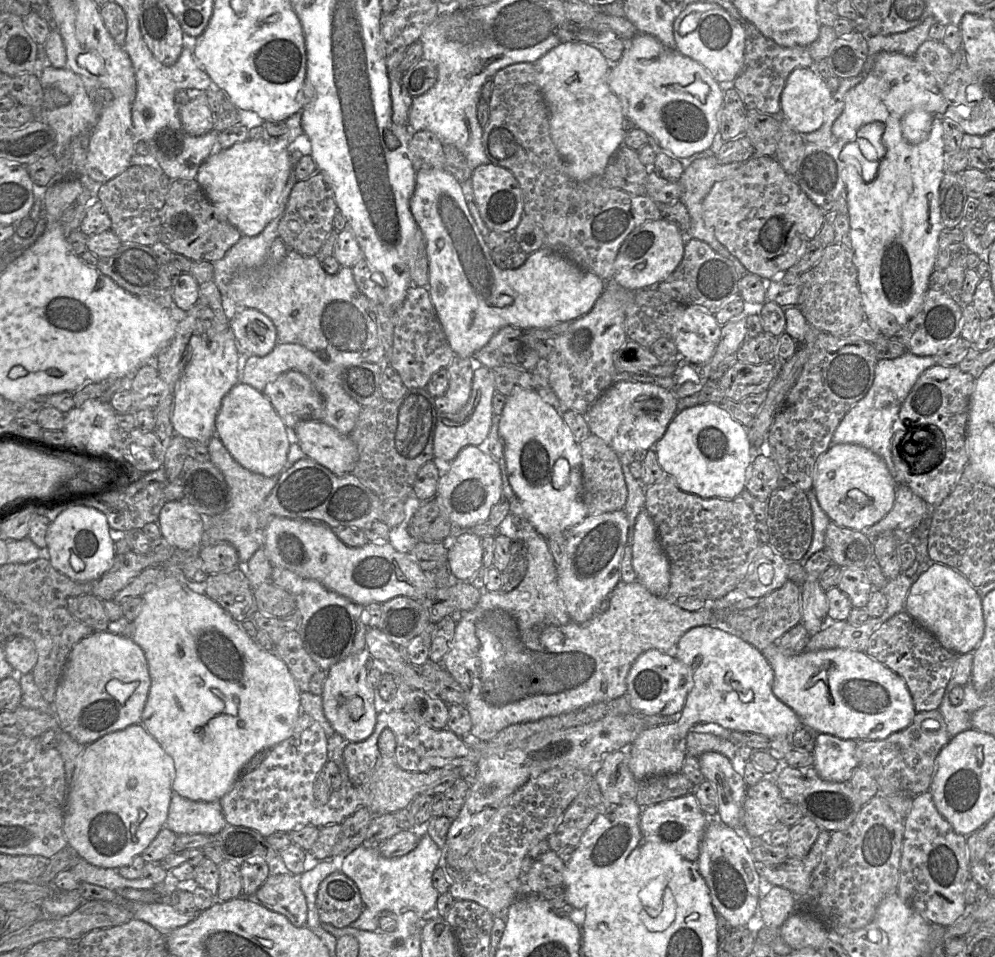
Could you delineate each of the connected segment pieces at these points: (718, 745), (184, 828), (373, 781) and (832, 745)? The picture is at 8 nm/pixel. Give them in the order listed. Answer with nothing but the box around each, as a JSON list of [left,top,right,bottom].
[[686,731,746,772],[165,791,226,835],[365,729,461,816],[813,733,858,782]]

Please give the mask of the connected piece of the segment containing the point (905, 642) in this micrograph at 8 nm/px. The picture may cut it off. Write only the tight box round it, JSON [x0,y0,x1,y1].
[865,610,958,712]

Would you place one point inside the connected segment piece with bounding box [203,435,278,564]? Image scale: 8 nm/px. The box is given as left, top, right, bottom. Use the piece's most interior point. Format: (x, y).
(238, 524)

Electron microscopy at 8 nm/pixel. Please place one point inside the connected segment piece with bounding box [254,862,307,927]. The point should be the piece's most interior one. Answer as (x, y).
(280, 892)

